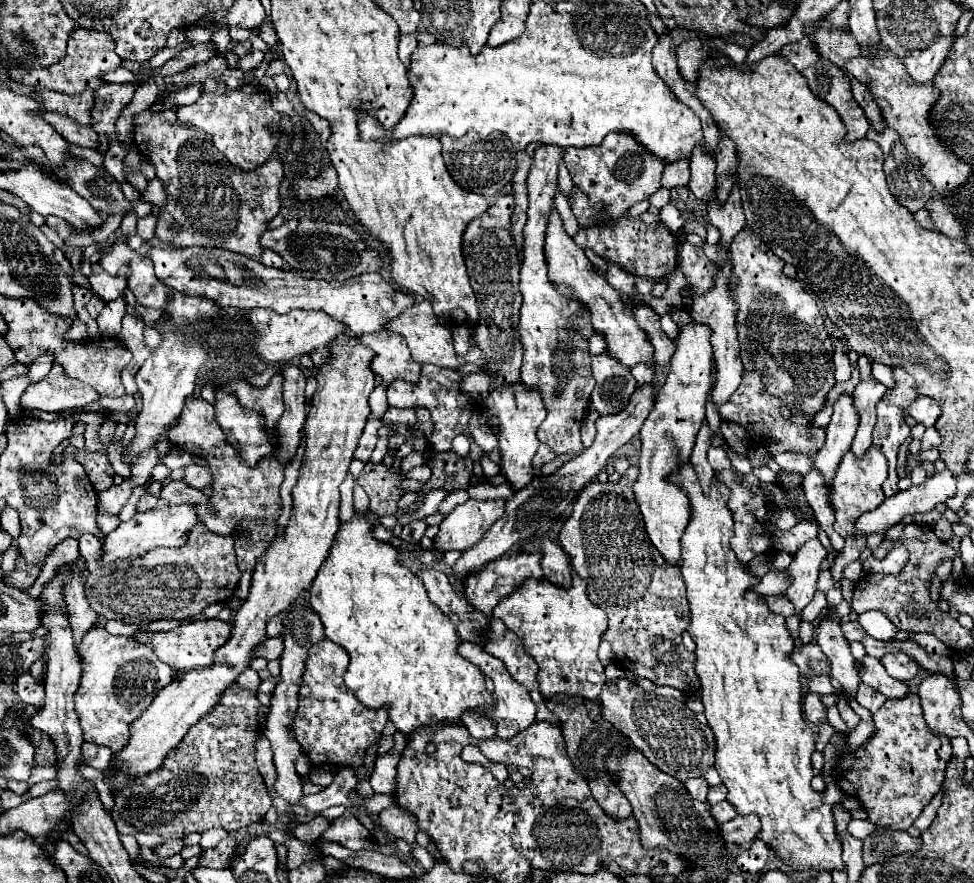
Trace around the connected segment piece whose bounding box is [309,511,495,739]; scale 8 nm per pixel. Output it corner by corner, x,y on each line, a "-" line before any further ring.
369,511
365,517
353,515
349,523
341,523
329,557
321,565
319,575
309,589
311,607
321,617
327,639
345,647
351,657
345,673
345,685
367,709
387,707
389,721
399,733
405,735
405,739
411,739
419,727
433,723
461,725
461,715
465,711
489,711
495,699
485,689
485,675
481,669
459,655
457,649
461,639
455,631
455,625
447,615
443,615
443,611
439,611
435,603
431,603
423,581
417,579
417,575
413,575
409,569
397,565
397,549
371,537
373,521
379,521
379,517

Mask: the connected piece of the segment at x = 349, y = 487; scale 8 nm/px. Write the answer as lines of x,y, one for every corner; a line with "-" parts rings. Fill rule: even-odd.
349,473
347,479
341,485
341,509
339,509
339,521
347,521
353,515
353,475

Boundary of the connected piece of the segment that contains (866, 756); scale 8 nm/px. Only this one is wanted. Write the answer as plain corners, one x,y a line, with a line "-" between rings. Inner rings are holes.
919,695
885,701
875,713
875,733
857,749
841,749
833,769
839,789
855,797
867,811
867,821
877,827
907,831
923,807
939,793
945,765
951,759
951,743
927,729

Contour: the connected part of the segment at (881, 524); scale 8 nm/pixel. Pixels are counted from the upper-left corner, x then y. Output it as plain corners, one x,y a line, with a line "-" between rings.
949,469
937,471
933,477
927,477
927,481
923,481
921,485
911,485
911,489
899,491
897,495
885,499
875,511
863,513
863,515
857,519
855,529
857,529
857,533
863,533
863,535
869,535
869,533
873,533
873,531
885,531
885,529
889,529
889,527
893,527
895,523
899,523
903,515
915,515
915,513
931,511
937,503
947,501
947,499
953,497
953,495
955,495
955,475
953,475

